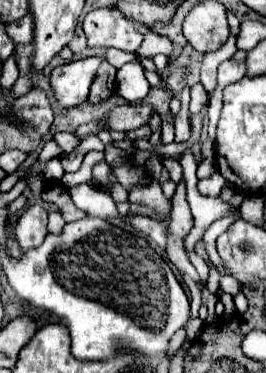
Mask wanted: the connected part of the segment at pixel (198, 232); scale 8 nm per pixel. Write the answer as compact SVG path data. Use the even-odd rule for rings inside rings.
M186 152L178 160L182 170L183 178L186 182L186 196L191 213L194 218L194 225L190 233L185 238L185 248L191 263L196 268L200 279L206 280L209 275L209 267L205 261L200 258L194 251L195 244L203 238L209 225L221 217L237 213L237 207L223 201L221 197L204 197L197 190L198 178L196 176L197 164L193 154ZM221 201L221 203L219 203Z

